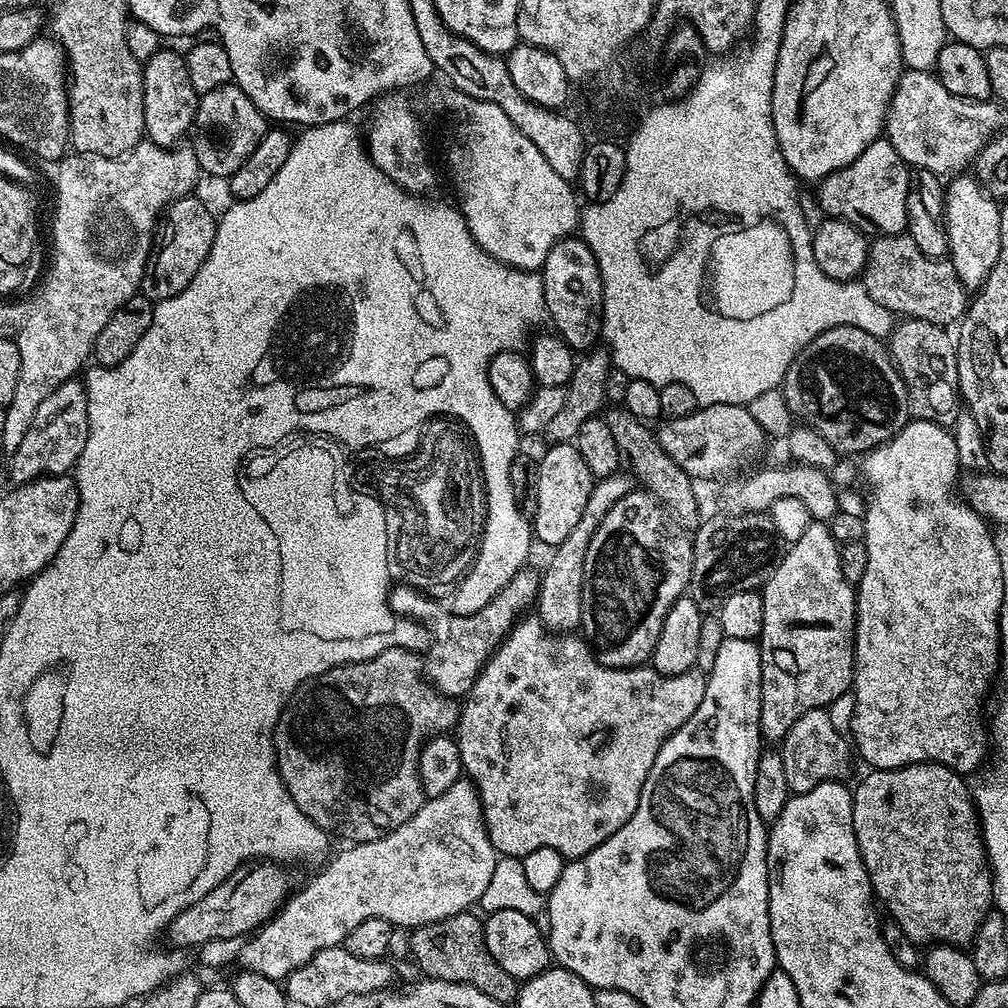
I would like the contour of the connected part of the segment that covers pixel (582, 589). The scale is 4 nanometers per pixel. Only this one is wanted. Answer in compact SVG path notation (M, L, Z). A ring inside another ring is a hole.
M622 472L597 479L593 483L590 499L586 502L581 521L574 526L569 537L564 542L555 545L551 551L553 554L541 573L536 603L536 615L549 632L566 634L576 630L575 627L579 624L582 616L582 602L584 603L586 594L584 566L590 540L597 532L597 526L599 526L601 519L609 513L610 507L614 506L614 502L620 501L626 494L633 491L633 488L633 479Z

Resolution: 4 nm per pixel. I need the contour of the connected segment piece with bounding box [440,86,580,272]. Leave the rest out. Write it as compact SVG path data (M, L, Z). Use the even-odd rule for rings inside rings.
M451 86L445 89L440 96L440 104L452 123L448 168L452 171L452 184L460 199L460 213L468 224L470 234L483 252L501 260L510 268L521 268L524 272L543 269L549 250L558 241L569 239L575 233L572 231L580 220L580 208L576 205L577 193L573 185L554 174L554 170L550 170L550 162L542 158L542 150L538 150L538 146L534 146L534 142L530 142L530 138L526 138L526 134L522 134L522 130L518 130L518 126L514 126L510 118L506 118L502 106L470 98Z

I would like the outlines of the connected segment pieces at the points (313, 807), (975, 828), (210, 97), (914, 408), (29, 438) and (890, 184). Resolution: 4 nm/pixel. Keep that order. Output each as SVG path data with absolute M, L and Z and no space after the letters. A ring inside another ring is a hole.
M403 646L387 648L385 652L377 652L369 656L366 661L358 661L356 664L339 664L336 668L326 670L322 675L315 676L297 688L294 695L288 700L284 708L282 722L276 725L276 767L280 769L280 776L284 780L286 790L290 790L290 798L310 818L310 822L317 824L329 834L337 832L345 836L348 842L363 842L366 840L377 840L383 836L389 836L398 826L402 826L414 814L418 814L420 807L424 805L425 794L420 785L420 752L424 744L433 736L448 734L455 729L459 718L461 705L455 699L444 696L441 692L433 690L426 683L426 664L420 661L422 658L419 651L412 651Z
M909 764L906 768L882 768L869 771L869 776L860 780L860 785L852 792L852 825L858 842L858 850L862 862L868 871L868 881L877 901L880 900L888 907L888 916L900 924L905 935L917 946L931 946L938 944L955 944L957 946L971 945L976 939L976 931L982 922L993 911L992 898L992 869L988 866L988 854L984 850L984 841L980 834L980 817L976 810L976 801L972 798L969 785L964 785L961 774L955 768L947 768L944 764Z
M230 83L226 86L218 86L218 90L210 90L199 97L196 106L196 118L194 121L197 129L204 131L208 140L200 140L194 144L194 151L198 158L198 166L201 173L227 178L254 154L258 142L270 131L270 121L264 113L250 102L250 98L237 84ZM212 139L224 139L221 144L215 144Z
M904 318L895 328L900 331L900 336L890 336L890 351L908 391L911 415L915 419L934 422L938 426L951 429L962 411L956 357L957 341L948 337L947 327L925 320Z
M73 378L71 380L64 380L62 386L58 386L50 394L50 398L46 398L42 401L42 406L38 406L38 410L34 414L34 418L30 422L30 430L26 430L26 438L22 438L22 443L18 445L18 450L11 453L10 460L12 465L9 466L8 472L12 475L11 483L13 485L28 484L31 480L39 480L42 476L63 476L71 473L75 469L78 458L82 454L82 450L86 446L86 438L88 437L88 390L83 379Z
M881 138L871 143L854 162L819 181L818 204L827 217L849 221L863 231L901 235L908 225L905 206L910 180L909 165L886 138Z

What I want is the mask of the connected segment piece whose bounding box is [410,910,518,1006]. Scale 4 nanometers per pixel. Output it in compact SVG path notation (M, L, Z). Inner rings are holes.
M475 911L459 912L445 920L436 920L433 924L424 924L411 929L412 956L425 977L433 980L444 980L448 984L469 984L482 994L512 1006L518 1000L518 982L486 950L484 941L484 920L475 916Z

